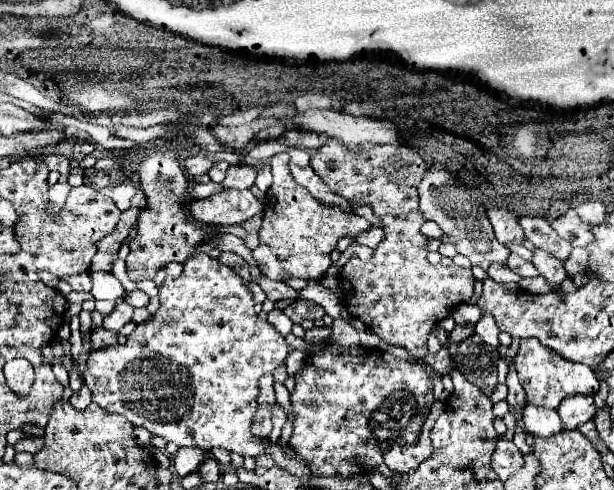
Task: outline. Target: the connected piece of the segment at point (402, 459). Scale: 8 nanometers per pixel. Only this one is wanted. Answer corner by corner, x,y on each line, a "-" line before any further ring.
439,400
433,402
431,412
429,412
429,416
427,416
427,420
425,420
425,424
423,424
421,436
419,436
419,440
417,440
415,446
399,446
399,444
393,444
393,446
385,452
383,460
385,460
385,464
387,464
393,472
411,472
411,470
417,470
419,464
431,456
433,446
431,446
431,440
429,440
429,432
431,432
433,424
435,424
435,418
437,418
443,410
445,410
445,404
443,404
443,402
439,402

